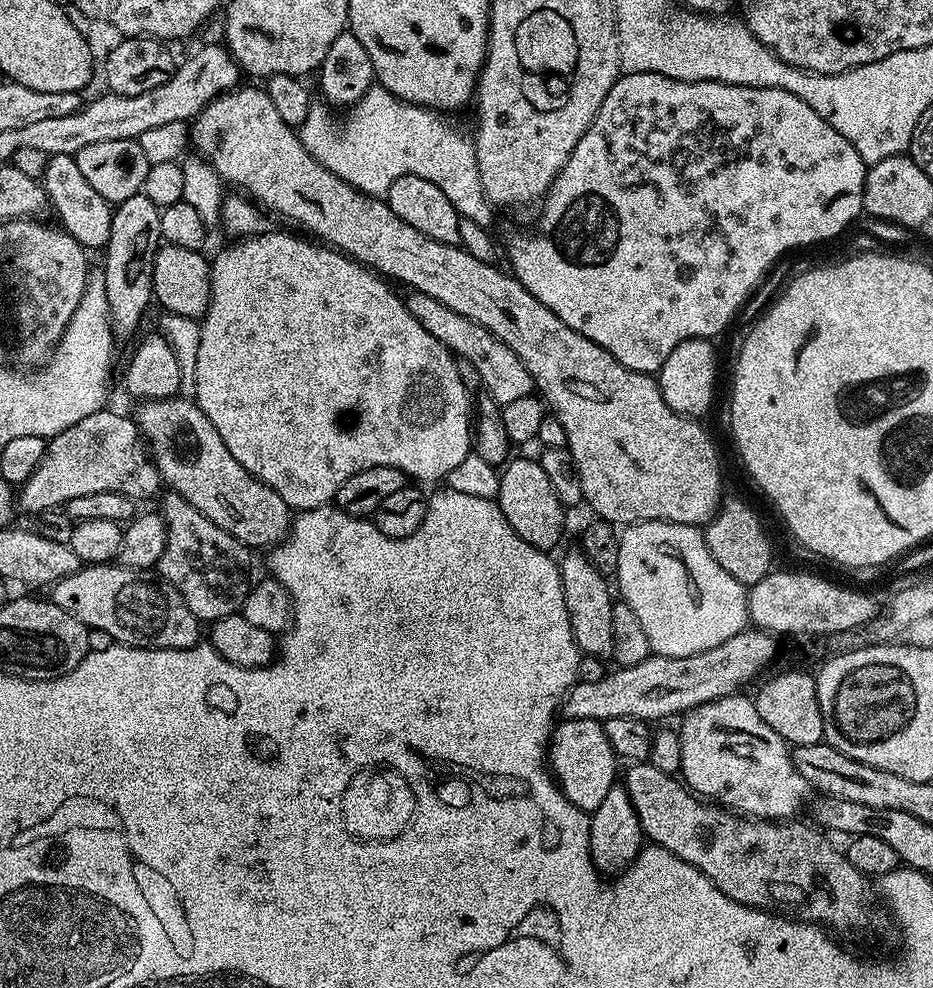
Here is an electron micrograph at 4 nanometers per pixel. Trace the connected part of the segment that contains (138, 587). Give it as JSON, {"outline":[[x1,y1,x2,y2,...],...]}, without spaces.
{"outline":[[116,562,81,566,74,574,51,585,50,599,54,606,62,606,66,614,78,618,85,628,106,630,113,642,126,644,129,648,194,648,202,640,201,621,189,610,186,602,182,602,178,590,152,570,121,568]]}

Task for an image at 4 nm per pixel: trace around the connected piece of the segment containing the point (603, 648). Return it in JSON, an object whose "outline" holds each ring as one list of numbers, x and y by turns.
{"outline":[[575,550,565,560,559,561,562,578,562,594,566,598,566,614,570,614,570,626,574,642,586,656,608,658,614,646,612,627,612,605,614,592,608,589,609,577,603,576,598,569,584,557,583,551]]}

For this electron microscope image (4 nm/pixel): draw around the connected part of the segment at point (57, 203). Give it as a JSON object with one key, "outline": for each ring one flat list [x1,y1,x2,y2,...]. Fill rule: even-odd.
{"outline":[[70,155,49,157,41,181,44,192,48,196,49,205,54,212,56,210,64,231,70,233,86,250,103,249,109,240,110,222,114,210,108,200,102,198,102,194,93,189,90,182,83,177,75,157]]}

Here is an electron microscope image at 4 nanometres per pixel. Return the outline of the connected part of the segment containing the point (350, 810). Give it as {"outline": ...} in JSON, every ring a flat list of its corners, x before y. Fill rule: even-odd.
{"outline":[[372,770,346,790,342,802,344,830,360,842,392,842,408,829,417,815,416,797,403,776,391,770]]}

